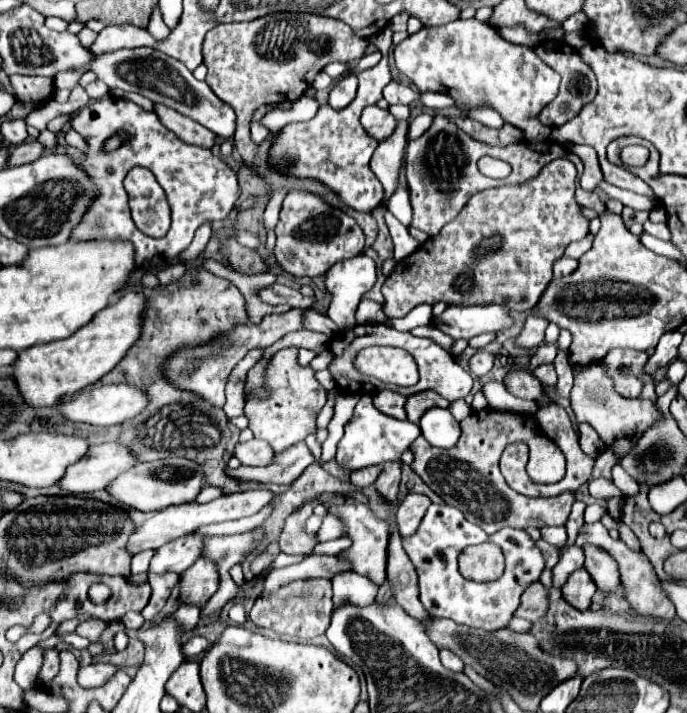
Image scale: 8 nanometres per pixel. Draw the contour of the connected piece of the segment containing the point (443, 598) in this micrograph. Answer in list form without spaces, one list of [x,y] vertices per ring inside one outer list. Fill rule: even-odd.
[[[430,504],[418,530],[412,536],[402,538],[402,544],[418,572],[420,602],[424,604],[428,614],[438,618],[450,618],[458,624],[474,628],[504,628],[512,618],[514,610],[518,608],[522,590],[530,582],[536,582],[544,570],[544,558],[524,530],[502,528],[490,536],[480,526],[468,522],[458,508],[448,504]],[[482,542],[494,542],[502,548],[506,568],[498,580],[474,582],[466,580],[458,570],[458,556],[462,554],[462,550],[466,546]]]

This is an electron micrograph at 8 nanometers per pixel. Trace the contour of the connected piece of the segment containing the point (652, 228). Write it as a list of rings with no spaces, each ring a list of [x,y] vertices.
[[[646,220],[644,222],[644,232],[648,232],[654,238],[660,238],[660,240],[670,240],[670,232],[668,232],[666,224],[654,224],[654,222]]]

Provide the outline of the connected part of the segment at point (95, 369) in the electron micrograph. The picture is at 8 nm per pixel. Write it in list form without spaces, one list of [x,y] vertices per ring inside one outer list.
[[[128,292],[118,302],[100,310],[90,324],[82,326],[82,330],[76,330],[70,338],[62,342],[50,342],[50,346],[30,346],[18,352],[18,358],[12,362],[12,378],[24,402],[32,408],[54,406],[62,398],[70,398],[82,388],[98,382],[118,364],[118,360],[122,360],[126,350],[140,336],[142,308],[144,296],[138,292]]]

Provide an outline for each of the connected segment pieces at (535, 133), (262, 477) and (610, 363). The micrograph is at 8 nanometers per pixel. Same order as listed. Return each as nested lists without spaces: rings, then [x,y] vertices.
[[[454,20],[438,28],[422,28],[394,48],[396,68],[408,76],[420,92],[446,92],[456,100],[456,108],[468,114],[472,108],[490,106],[504,122],[520,128],[526,142],[544,142],[550,128],[542,126],[536,116],[558,94],[558,72],[544,64],[530,46],[504,40],[498,32],[482,22]]]
[[[304,442],[292,446],[290,450],[284,450],[282,454],[276,454],[274,462],[260,468],[240,466],[240,468],[226,468],[226,474],[230,478],[236,478],[240,482],[260,482],[260,484],[290,484],[294,482],[308,464],[312,464],[314,458]]]
[[[614,348],[604,358],[604,370],[614,382],[614,390],[626,398],[640,398],[644,382],[640,380],[646,372],[644,366],[648,354],[630,348]]]

